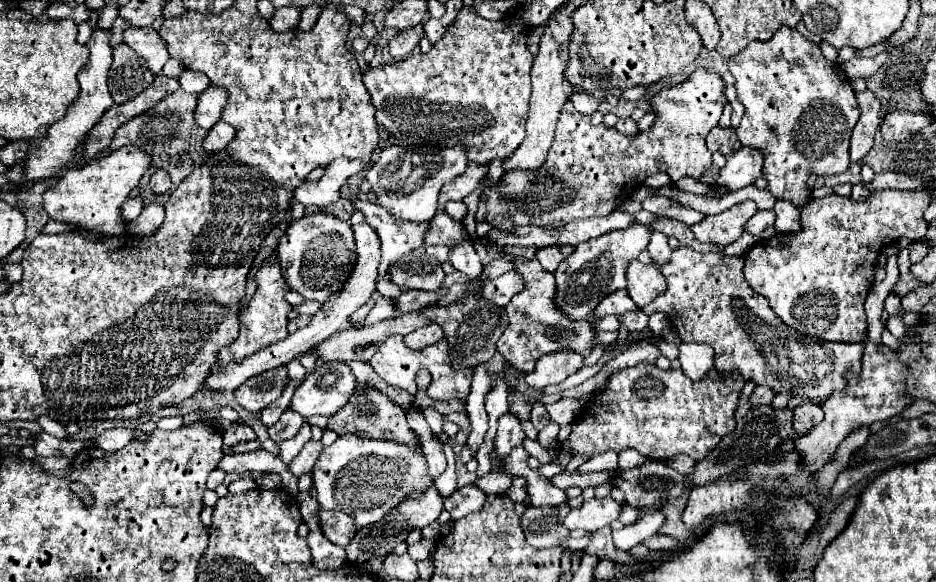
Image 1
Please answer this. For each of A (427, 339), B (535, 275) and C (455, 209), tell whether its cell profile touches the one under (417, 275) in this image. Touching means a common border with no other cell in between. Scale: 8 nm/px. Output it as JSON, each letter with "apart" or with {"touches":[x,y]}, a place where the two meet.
{"A":"apart","B":"apart","C":"apart"}

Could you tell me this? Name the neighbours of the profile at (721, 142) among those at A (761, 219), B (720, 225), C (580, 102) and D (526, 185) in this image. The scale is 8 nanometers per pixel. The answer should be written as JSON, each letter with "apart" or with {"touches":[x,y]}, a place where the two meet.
{"A":"apart","B":"apart","C":"apart","D":{"touches":[707,137]}}

